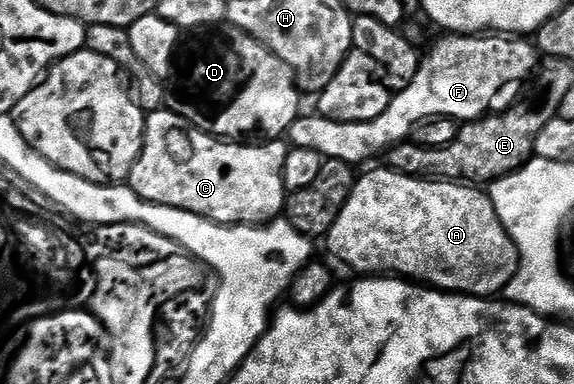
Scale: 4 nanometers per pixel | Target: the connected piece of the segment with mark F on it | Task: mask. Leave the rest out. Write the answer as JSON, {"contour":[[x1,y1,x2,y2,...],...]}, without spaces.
{"contour":[[443,35,443,38,420,60,417,75,413,75,413,83,409,83,409,87,405,87,400,93,394,94,389,107,385,107,385,111,377,115,377,119,365,123,340,123,328,117,300,115,288,127,286,140,294,148,317,151,326,160,344,161,349,166,359,167,362,161,367,161,378,153,379,156,386,154,388,149,406,142,413,127,431,117,451,117,457,123,477,121,492,108,491,100,506,85,511,85,522,77,530,78,536,72,541,54,532,42,530,45,527,41,530,40,523,35]]}

